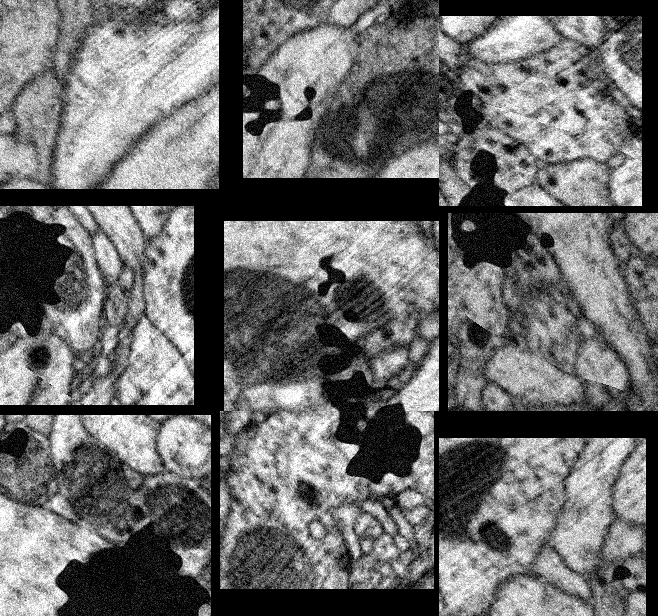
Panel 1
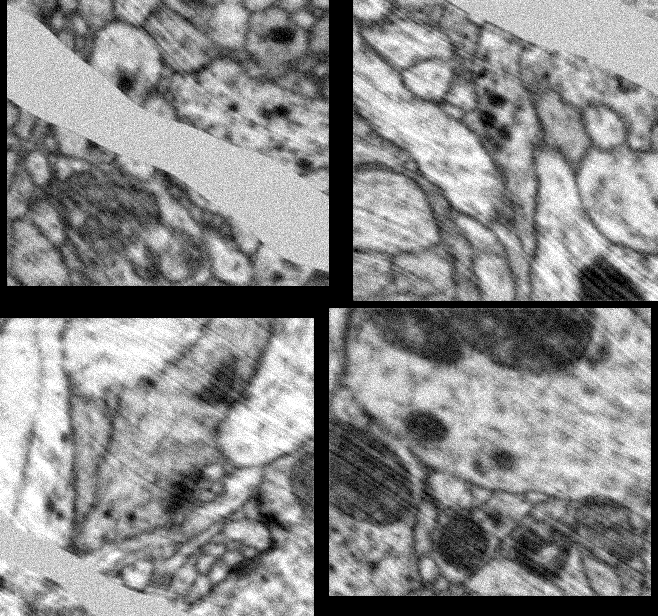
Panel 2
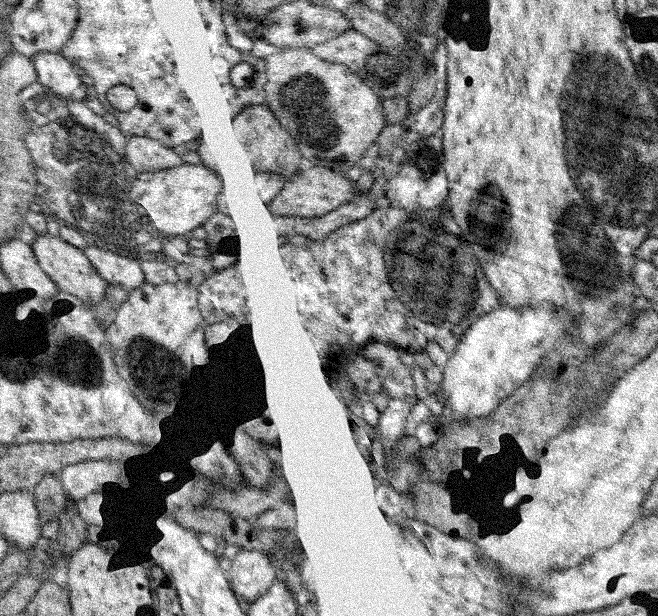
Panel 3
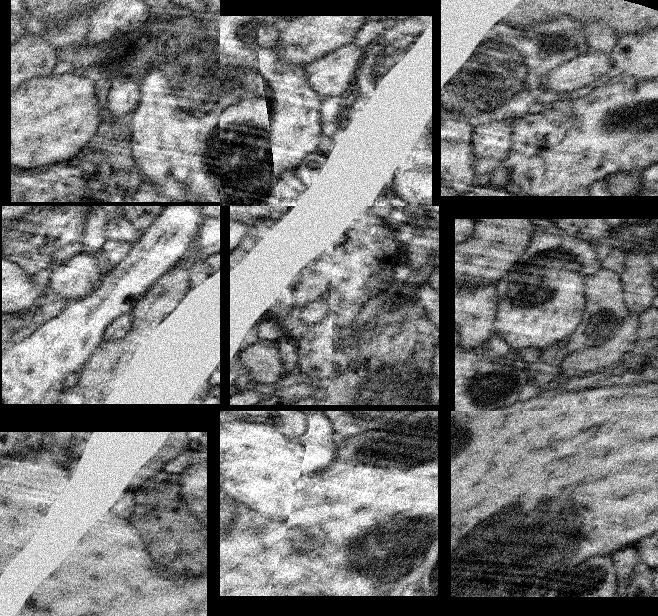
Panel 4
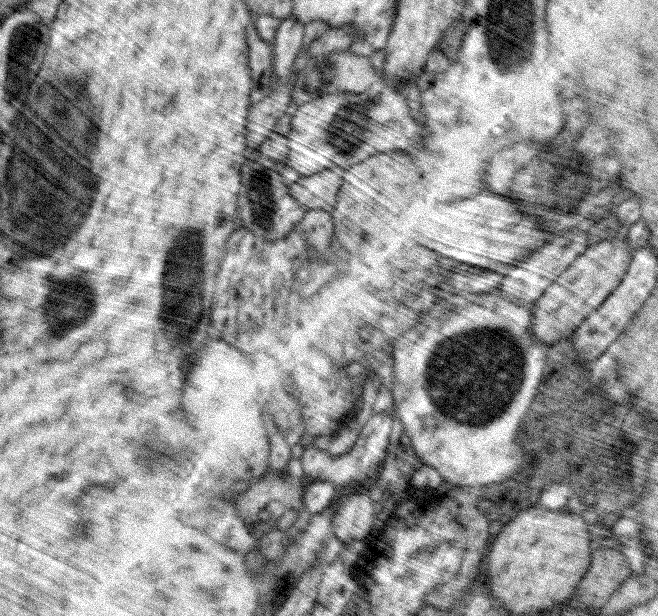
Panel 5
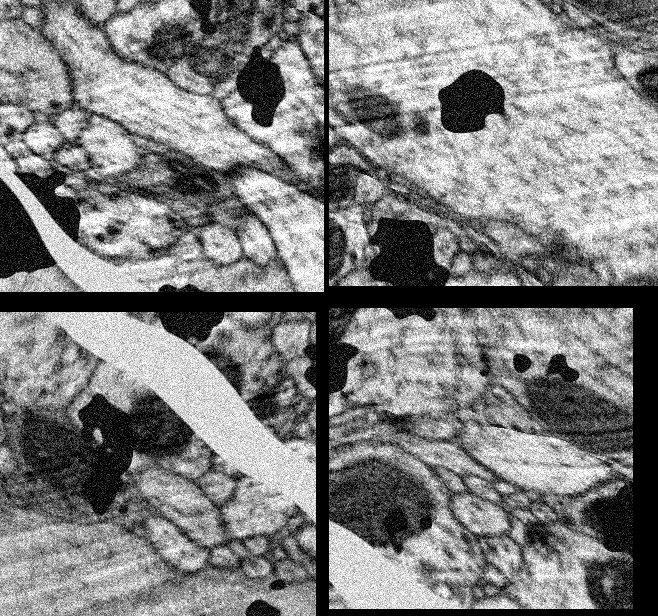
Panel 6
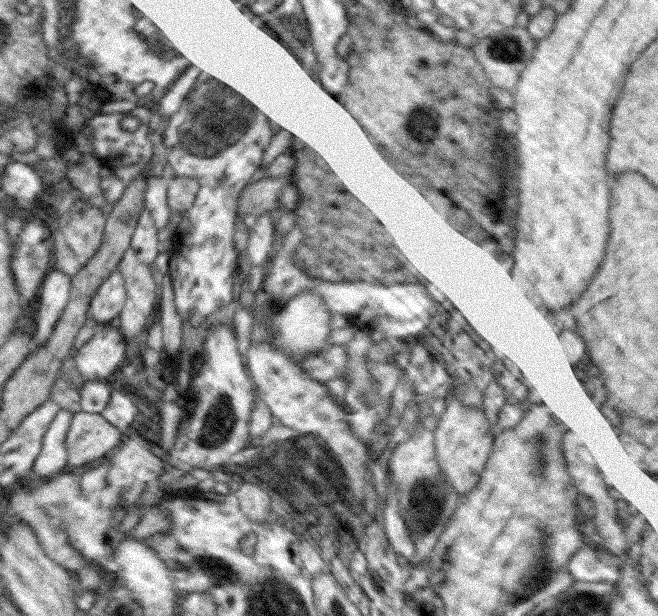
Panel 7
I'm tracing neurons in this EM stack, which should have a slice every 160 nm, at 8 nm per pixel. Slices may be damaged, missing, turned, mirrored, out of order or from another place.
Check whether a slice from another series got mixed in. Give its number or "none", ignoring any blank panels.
7

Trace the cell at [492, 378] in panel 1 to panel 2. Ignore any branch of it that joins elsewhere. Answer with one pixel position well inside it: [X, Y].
[402, 45]

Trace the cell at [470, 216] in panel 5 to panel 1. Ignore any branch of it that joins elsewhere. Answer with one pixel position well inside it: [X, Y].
[2, 364]

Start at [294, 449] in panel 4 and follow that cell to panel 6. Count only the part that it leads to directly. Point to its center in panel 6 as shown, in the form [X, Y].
[522, 455]

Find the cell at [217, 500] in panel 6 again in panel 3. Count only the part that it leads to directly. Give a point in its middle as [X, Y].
[120, 271]

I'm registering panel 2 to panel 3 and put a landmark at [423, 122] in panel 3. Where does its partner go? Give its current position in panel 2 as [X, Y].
[501, 514]

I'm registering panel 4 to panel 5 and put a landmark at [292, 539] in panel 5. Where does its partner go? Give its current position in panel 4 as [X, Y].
[74, 359]

